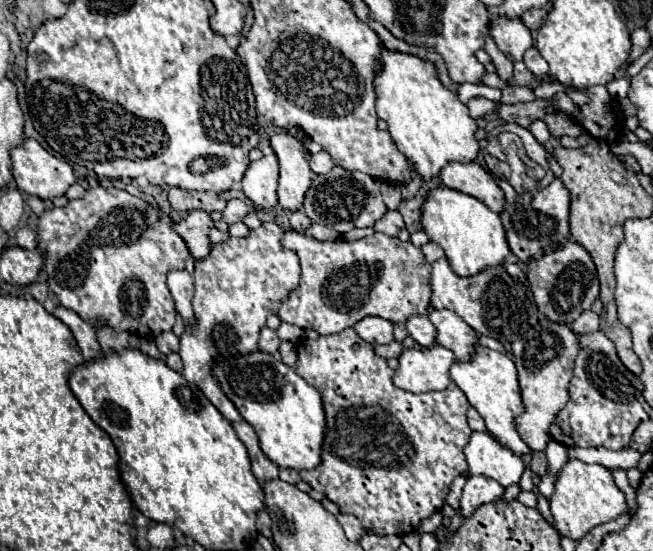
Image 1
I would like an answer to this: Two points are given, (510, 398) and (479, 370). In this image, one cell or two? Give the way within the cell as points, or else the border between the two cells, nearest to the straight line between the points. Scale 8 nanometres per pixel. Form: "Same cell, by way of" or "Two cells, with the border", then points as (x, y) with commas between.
Same cell, by way of (494, 385)

